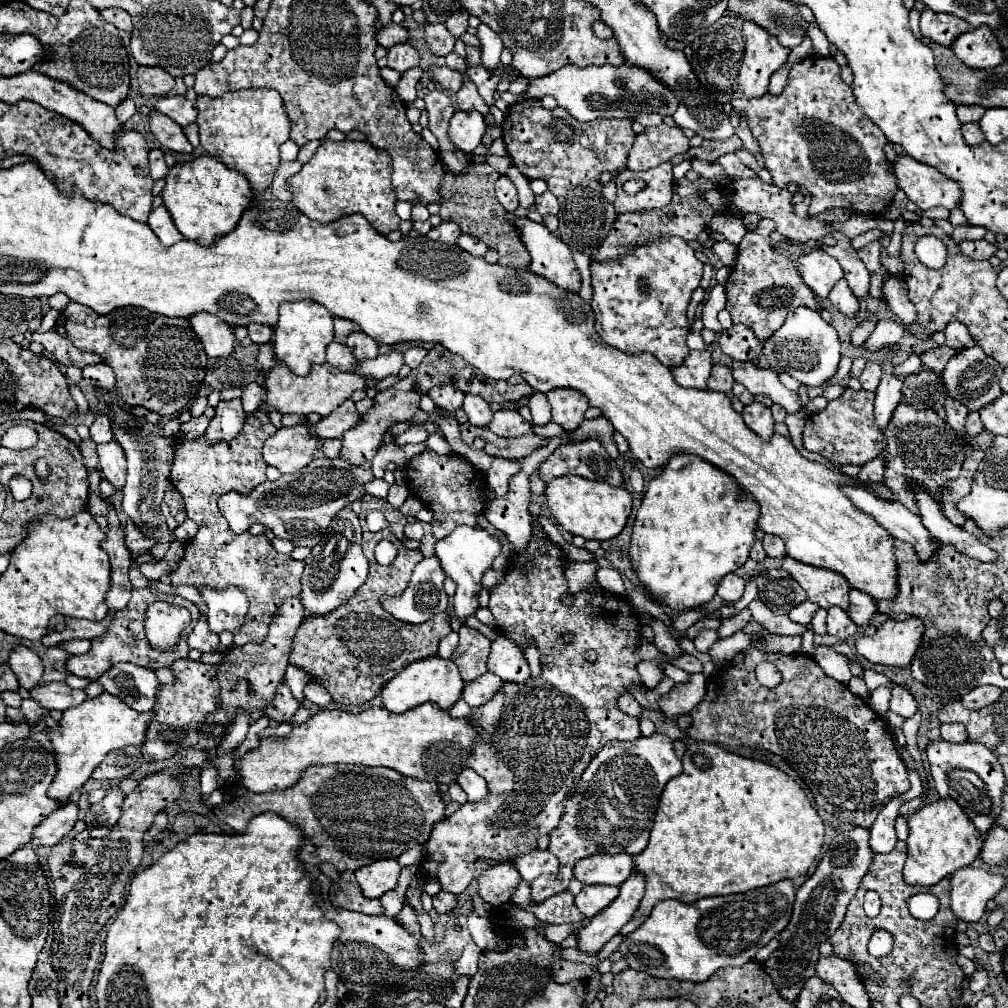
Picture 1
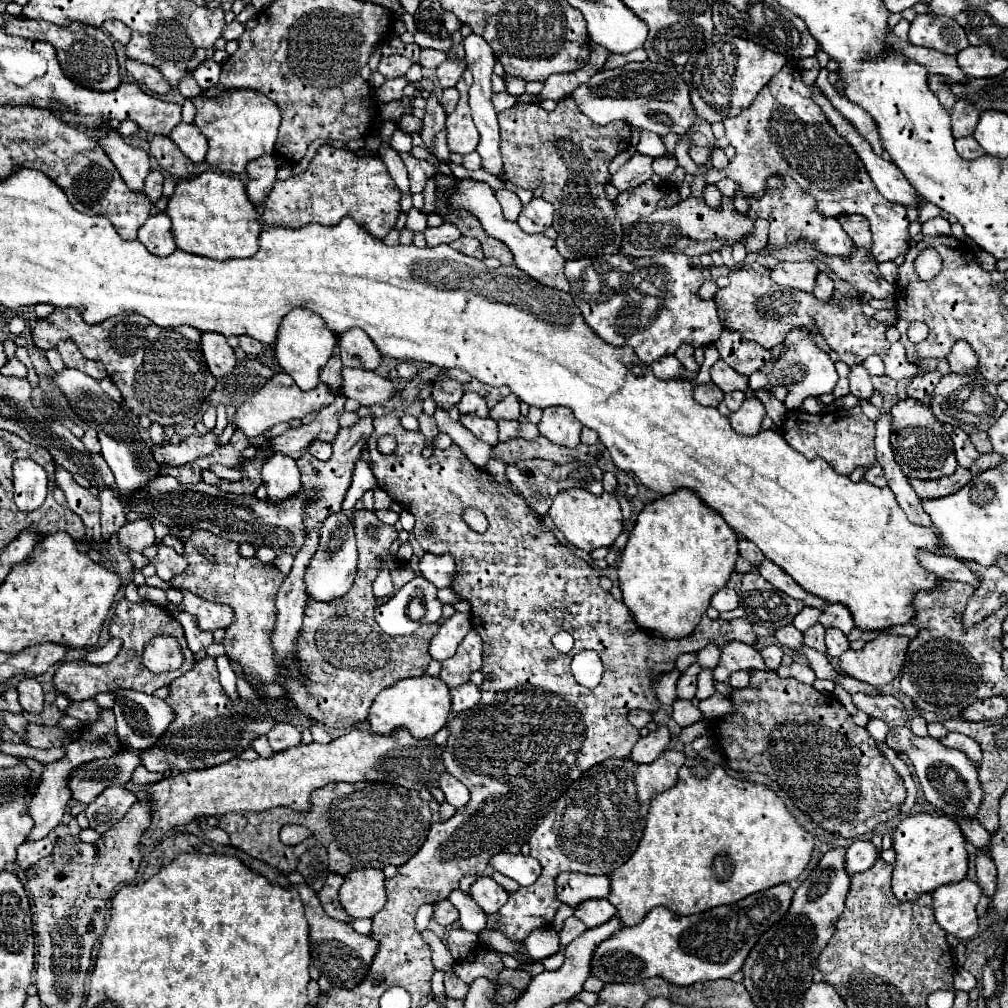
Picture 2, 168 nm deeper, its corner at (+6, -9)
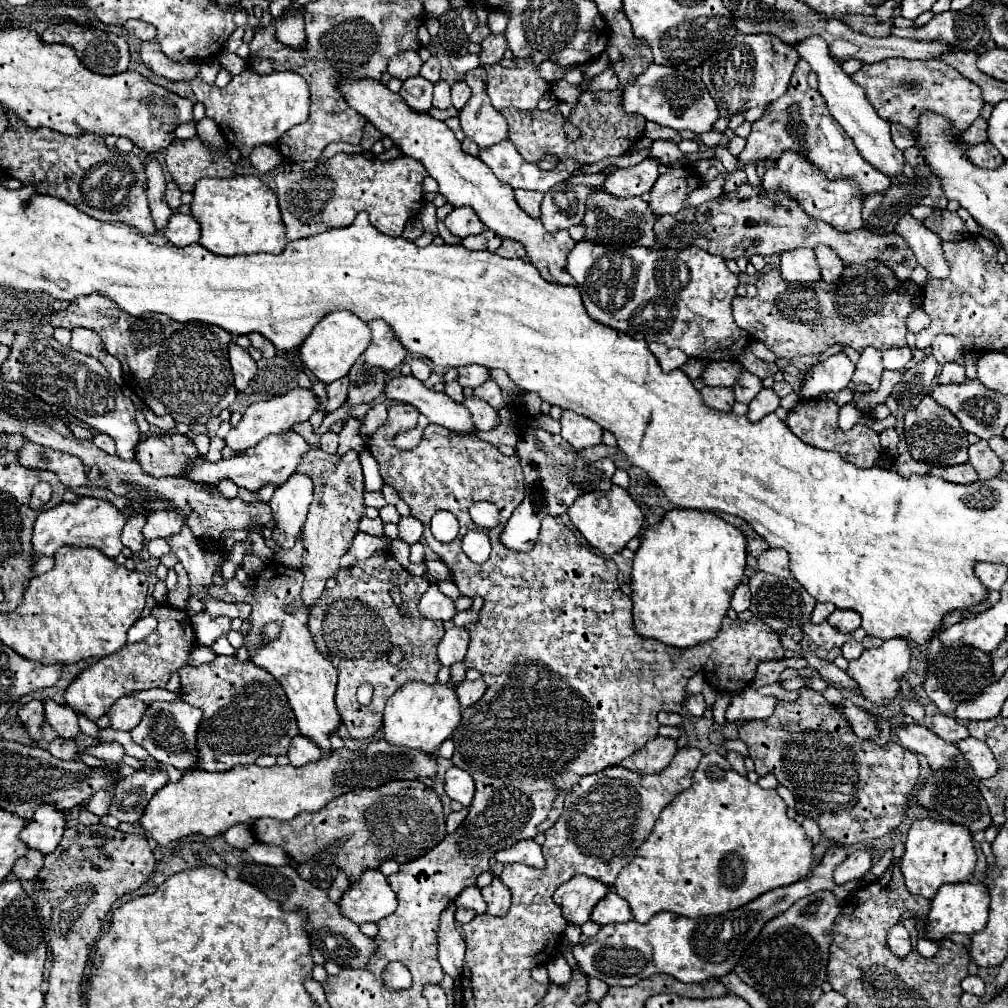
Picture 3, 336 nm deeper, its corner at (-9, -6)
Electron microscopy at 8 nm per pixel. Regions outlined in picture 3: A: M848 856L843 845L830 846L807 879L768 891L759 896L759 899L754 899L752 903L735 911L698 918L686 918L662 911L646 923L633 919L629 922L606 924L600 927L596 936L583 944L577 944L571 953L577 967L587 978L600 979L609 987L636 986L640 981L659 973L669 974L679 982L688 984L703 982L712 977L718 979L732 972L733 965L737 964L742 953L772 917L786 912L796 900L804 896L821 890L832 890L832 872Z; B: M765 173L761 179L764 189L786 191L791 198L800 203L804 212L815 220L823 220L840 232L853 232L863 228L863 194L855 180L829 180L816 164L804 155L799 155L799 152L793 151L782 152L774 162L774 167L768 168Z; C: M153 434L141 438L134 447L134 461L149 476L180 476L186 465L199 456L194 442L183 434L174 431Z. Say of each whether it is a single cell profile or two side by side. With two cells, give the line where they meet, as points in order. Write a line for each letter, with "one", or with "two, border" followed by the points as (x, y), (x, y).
A: one
B: one
C: one

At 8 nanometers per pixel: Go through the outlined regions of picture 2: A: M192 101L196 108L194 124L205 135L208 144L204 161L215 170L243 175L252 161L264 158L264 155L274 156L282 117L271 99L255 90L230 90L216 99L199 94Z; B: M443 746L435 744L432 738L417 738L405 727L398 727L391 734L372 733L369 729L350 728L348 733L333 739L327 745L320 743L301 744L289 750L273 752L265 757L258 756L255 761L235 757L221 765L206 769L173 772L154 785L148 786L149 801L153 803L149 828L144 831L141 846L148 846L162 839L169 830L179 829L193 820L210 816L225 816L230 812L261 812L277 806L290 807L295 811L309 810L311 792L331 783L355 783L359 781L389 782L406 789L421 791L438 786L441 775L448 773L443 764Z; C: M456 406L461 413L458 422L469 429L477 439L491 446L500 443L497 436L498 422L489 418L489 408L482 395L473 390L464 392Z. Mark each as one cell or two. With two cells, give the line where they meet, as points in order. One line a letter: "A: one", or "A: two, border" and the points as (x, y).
A: one
B: one
C: two, border (460, 415), (474, 414), (488, 416)

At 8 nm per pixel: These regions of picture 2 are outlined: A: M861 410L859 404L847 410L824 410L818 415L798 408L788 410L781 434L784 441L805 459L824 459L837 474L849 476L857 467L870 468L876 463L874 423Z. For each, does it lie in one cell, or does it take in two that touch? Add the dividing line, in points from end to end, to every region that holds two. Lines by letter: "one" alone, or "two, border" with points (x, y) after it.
A: one

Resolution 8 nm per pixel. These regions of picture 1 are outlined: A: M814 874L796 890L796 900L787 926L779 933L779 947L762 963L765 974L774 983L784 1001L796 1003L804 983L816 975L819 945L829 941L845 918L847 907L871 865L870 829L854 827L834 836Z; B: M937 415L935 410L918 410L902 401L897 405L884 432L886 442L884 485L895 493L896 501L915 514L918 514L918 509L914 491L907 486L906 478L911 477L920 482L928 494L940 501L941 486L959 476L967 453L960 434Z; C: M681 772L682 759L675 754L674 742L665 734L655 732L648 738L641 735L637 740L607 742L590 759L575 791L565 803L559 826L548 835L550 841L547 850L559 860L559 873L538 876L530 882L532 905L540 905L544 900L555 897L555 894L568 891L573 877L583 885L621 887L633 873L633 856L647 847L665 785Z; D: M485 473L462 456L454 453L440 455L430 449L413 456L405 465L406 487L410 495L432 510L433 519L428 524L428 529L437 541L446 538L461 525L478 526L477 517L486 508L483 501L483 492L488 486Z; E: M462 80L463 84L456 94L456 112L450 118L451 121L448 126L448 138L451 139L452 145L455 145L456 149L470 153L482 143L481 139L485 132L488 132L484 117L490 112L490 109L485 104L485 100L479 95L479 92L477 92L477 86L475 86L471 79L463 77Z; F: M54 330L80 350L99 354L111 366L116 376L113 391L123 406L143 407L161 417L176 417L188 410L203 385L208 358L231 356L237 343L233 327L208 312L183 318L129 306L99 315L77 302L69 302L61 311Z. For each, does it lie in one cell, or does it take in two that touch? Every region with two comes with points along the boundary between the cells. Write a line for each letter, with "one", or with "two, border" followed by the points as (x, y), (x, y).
A: one
B: one
C: two, border (632, 857), (624, 852), (590, 855), (574, 864), (574, 876)
D: one
E: two, border (456, 109), (468, 110), (474, 108), (483, 117)
F: two, border (188, 318), (193, 332), (208, 357)

